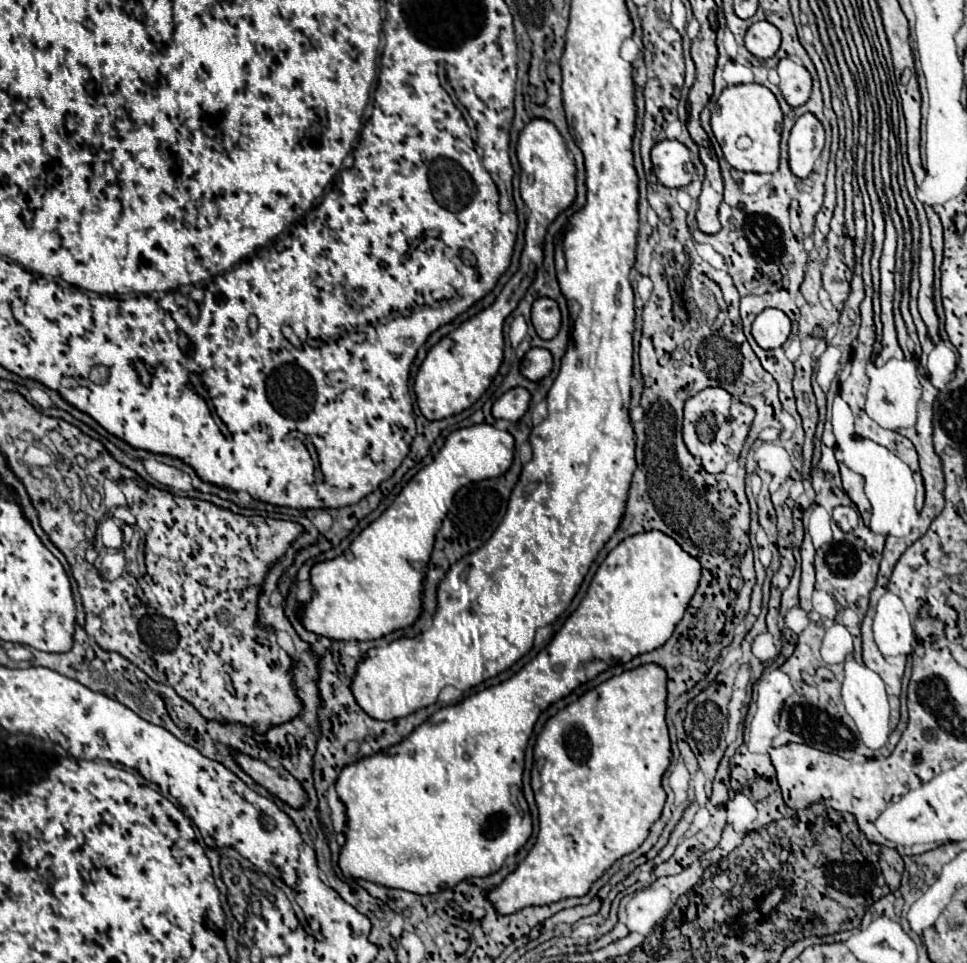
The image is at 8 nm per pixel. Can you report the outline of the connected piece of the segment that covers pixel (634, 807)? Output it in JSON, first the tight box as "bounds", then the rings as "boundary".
{"bounds":[489,663,671,915],"boundary":[[[647,663],[599,683],[547,719],[535,743],[535,765],[531,771],[531,787],[539,807],[539,839],[515,873],[489,893],[491,903],[501,915],[511,915],[529,905],[549,905],[565,897],[585,895],[605,869],[645,841],[649,827],[661,817],[667,799],[661,785],[661,777],[671,763],[665,697],[665,669]]]}

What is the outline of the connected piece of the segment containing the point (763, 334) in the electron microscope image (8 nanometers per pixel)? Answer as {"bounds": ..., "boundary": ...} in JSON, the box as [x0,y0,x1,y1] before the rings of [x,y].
{"bounds":[753,309,791,349],"boundary":[[[765,309],[763,313],[757,315],[753,321],[753,339],[763,347],[763,349],[775,349],[781,347],[791,331],[791,321],[789,317],[779,311],[779,309]]]}

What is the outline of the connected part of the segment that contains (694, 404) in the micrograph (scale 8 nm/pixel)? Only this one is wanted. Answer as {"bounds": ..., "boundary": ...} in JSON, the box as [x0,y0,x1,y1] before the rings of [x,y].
{"bounds":[683,387,755,473],"boundary":[[[707,387],[687,399],[685,419],[683,419],[683,439],[687,449],[701,457],[703,467],[709,473],[721,473],[729,461],[735,461],[747,439],[749,427],[753,423],[755,409],[737,401],[731,393],[721,387]]]}

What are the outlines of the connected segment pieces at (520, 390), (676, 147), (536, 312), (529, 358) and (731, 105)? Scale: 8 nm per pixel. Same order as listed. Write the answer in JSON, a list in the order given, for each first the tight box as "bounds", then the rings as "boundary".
[{"bounds":[493,387,531,421],"boundary":[[[513,387],[505,395],[501,395],[493,405],[495,419],[519,421],[531,403],[531,395],[525,387]]]},{"bounds":[651,141,695,187],"boundary":[[[659,141],[651,151],[651,161],[657,179],[665,187],[685,187],[693,181],[695,167],[689,159],[689,149],[679,141]]]},{"bounds":[531,297,561,339],"boundary":[[[539,297],[531,307],[531,323],[541,339],[553,339],[561,325],[559,305],[549,297]]]},{"bounds":[521,347,553,381],"boundary":[[[537,347],[529,349],[521,363],[521,373],[531,381],[547,377],[551,369],[553,369],[553,357],[547,349],[537,349]]]},{"bounds":[711,83,783,173],"boundary":[[[749,83],[723,89],[711,111],[711,127],[731,167],[753,173],[775,173],[775,169],[779,169],[783,113],[775,95],[767,87]]]}]

